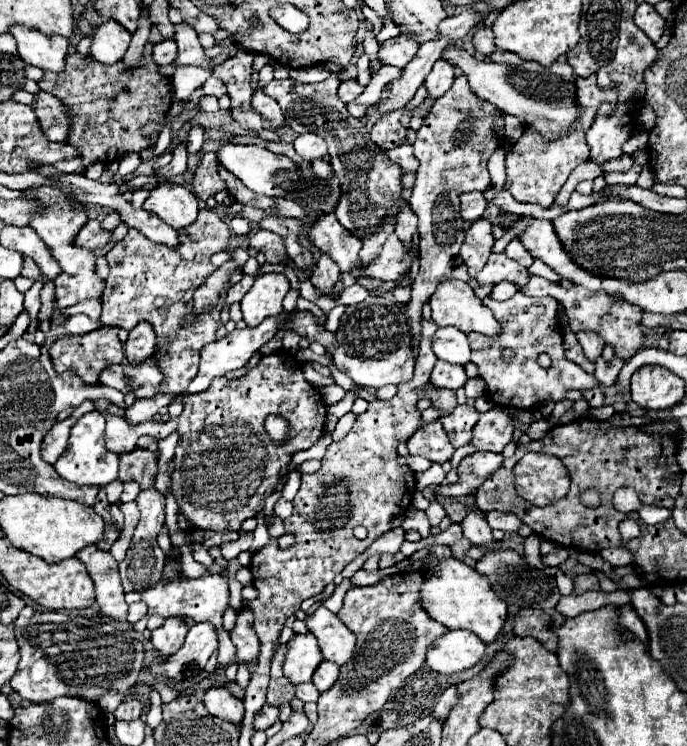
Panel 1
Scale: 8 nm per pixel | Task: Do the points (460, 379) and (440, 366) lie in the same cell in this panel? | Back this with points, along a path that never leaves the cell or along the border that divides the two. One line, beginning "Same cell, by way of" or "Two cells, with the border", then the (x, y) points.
Same cell, by way of (441, 366)

